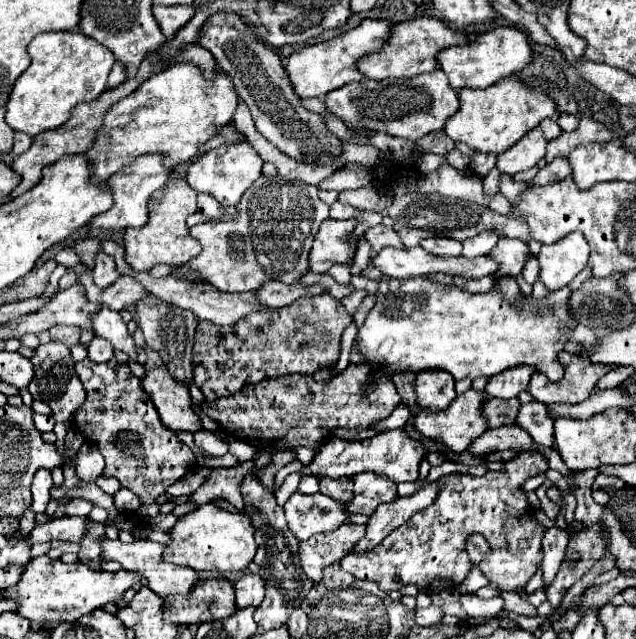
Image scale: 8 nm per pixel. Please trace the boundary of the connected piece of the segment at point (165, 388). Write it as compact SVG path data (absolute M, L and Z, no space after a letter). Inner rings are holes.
M148 350L148 362L144 366L148 372L142 378L142 388L152 398L164 426L172 430L200 430L202 424L192 410L188 386L168 376L168 370L160 364L160 356L156 352Z

